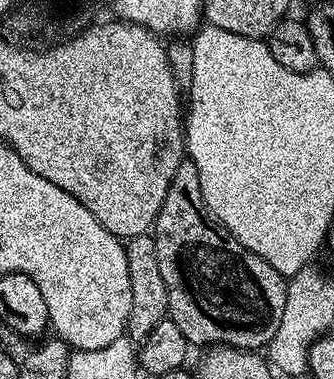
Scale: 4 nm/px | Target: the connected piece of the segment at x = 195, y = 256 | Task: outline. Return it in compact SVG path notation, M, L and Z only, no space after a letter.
M184 159L180 167L176 167L176 175L172 175L172 183L168 185L168 195L164 197L164 207L160 207L158 217L154 221L152 236L156 243L156 259L160 259L160 275L164 275L164 287L168 287L168 307L170 308L168 317L180 327L180 335L191 346L206 345L205 347L217 347L220 345L230 345L233 349L248 349L251 351L262 351L267 348L276 335L276 330L280 327L280 319L284 316L284 299L286 298L287 278L282 277L276 267L268 267L260 255L252 255L238 240L229 233L225 227L212 215L208 203L204 203L204 191L200 191L200 171L196 171L196 163L189 159Z

